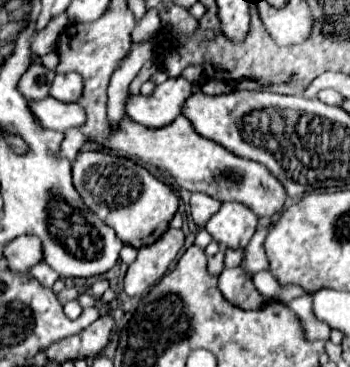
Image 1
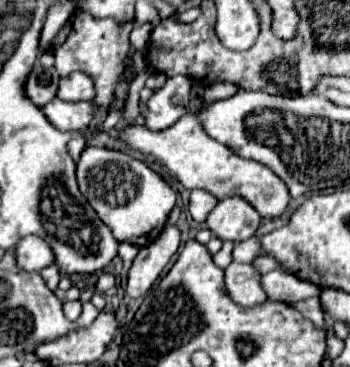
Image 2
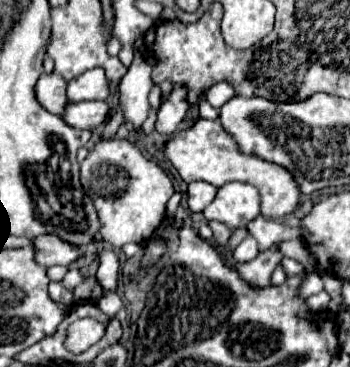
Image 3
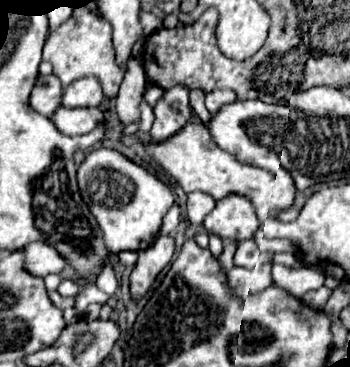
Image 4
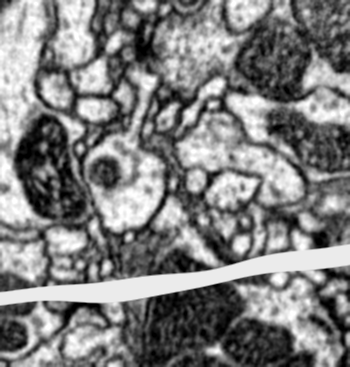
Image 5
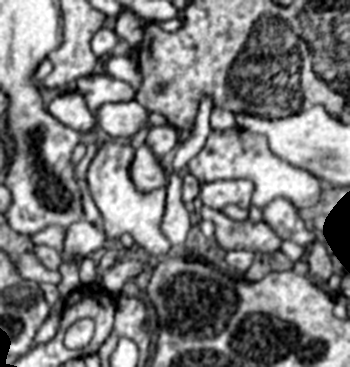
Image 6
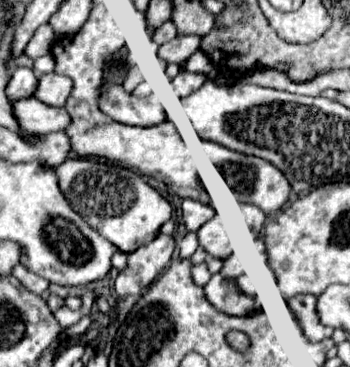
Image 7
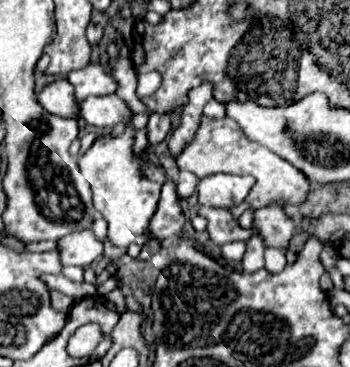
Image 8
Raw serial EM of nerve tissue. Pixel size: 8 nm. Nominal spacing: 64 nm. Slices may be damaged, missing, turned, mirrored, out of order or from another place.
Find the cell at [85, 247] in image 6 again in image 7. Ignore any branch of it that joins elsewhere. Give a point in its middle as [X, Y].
[1, 259]

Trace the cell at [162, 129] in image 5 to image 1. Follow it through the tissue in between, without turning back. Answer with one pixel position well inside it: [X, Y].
[157, 111]

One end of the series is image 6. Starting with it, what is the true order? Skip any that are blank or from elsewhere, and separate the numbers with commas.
6, 8, 5, 3, 4, 2, 1, 7

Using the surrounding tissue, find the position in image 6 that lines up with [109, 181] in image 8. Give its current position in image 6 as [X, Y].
[114, 187]

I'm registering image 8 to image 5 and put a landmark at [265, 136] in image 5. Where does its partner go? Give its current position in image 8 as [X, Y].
[261, 138]

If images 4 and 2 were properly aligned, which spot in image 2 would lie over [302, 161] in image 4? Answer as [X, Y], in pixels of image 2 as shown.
[301, 167]

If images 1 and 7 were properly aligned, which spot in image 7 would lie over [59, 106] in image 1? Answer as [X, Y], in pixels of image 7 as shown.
[52, 109]

